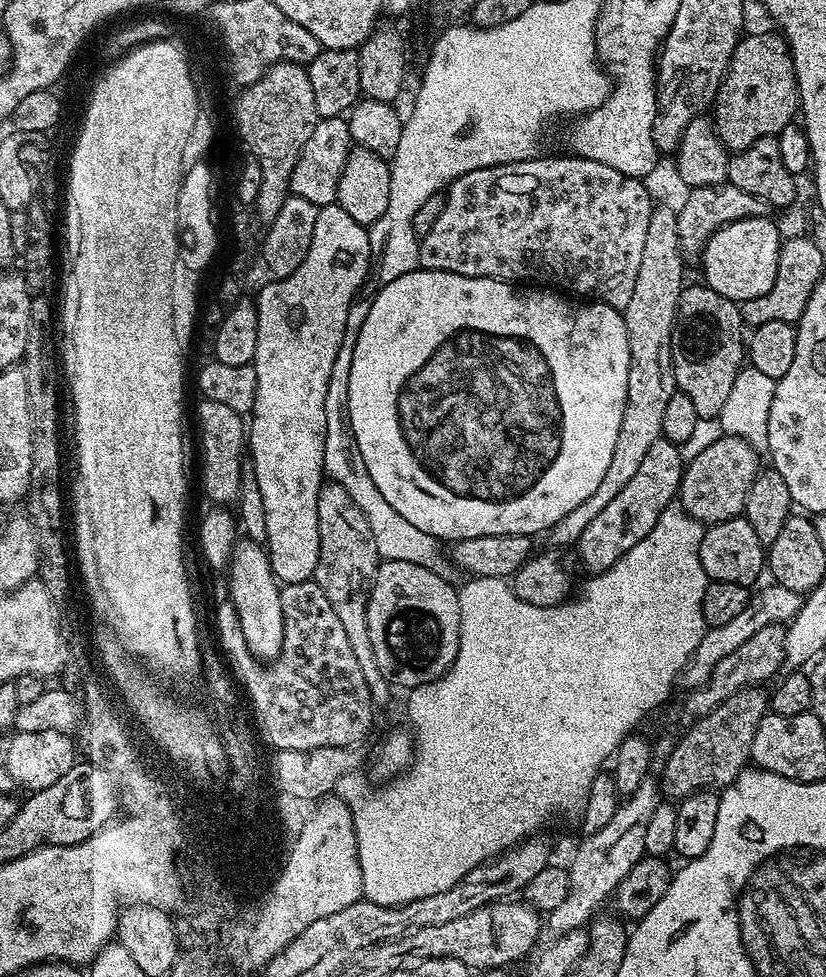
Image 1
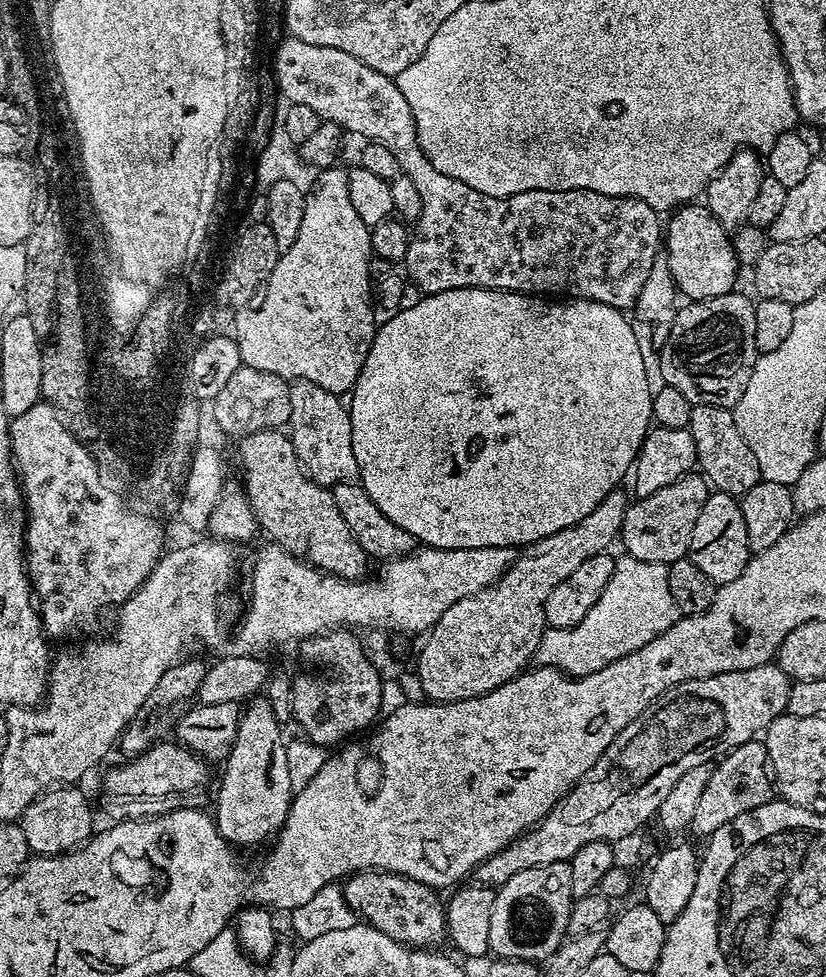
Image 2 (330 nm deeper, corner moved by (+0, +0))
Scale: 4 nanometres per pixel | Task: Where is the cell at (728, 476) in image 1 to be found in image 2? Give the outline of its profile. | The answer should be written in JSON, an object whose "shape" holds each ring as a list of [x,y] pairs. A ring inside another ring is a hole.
{"shape":[[[689,474],[670,482],[670,486],[662,486],[649,496],[633,499],[626,510],[626,518],[622,518],[619,543],[624,543],[623,551],[642,562],[655,564],[673,564],[675,560],[683,560],[688,555],[690,534],[694,534],[694,522],[698,522],[698,513],[710,494],[710,485],[703,475]]]}

